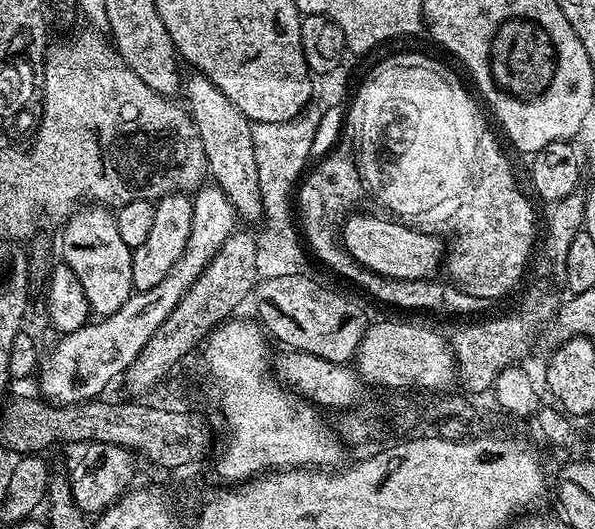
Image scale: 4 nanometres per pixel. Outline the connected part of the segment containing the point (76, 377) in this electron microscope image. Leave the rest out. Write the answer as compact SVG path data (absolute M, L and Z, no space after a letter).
M214 183L204 184L193 194L193 223L189 227L189 243L185 243L185 251L181 259L173 265L169 275L157 283L157 287L149 287L149 291L134 292L113 314L100 316L83 325L77 331L64 333L59 342L51 349L51 354L42 358L37 370L38 392L42 400L56 406L82 405L84 401L94 401L110 381L124 376L128 367L141 355L141 347L153 339L153 331L169 319L169 311L181 303L185 291L193 287L197 275L209 267L213 255L236 232L237 218L235 205L229 203L225 191Z

